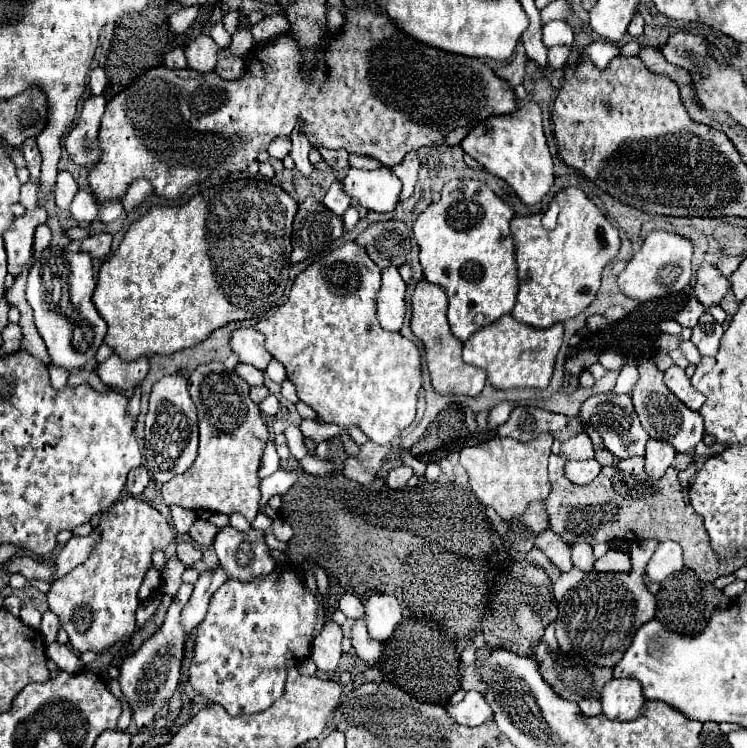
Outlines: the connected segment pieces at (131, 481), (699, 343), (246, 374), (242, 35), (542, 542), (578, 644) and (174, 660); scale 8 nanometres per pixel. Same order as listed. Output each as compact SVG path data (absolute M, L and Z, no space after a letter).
M137 467L137 469L131 469L131 471L129 471L125 489L127 489L131 495L139 497L139 495L143 493L143 489L147 487L147 483L149 483L149 471L147 471L147 467Z
M707 311L701 315L699 323L693 327L691 341L703 355L715 355L719 349L719 339L723 335L721 323L717 323Z
M239 363L239 365L237 365L237 373L239 373L251 387L255 387L255 385L263 385L265 373L263 373L261 369L253 367L253 365L243 365L243 363Z
M247 27L237 29L237 33L233 35L233 41L231 41L231 55L235 55L235 57L247 55L251 51L251 43L253 43L251 29L247 29Z
M545 529L543 533L539 533L535 545L537 545L561 571L569 571L569 569L573 567L573 563L571 563L571 553L569 553L569 545L567 545L553 529Z
M633 541L630 546L631 571L629 573L587 573L577 585L573 585L559 603L559 615L555 621L557 641L561 651L579 653L591 663L613 667L633 641L635 631L655 617L655 597L649 593L643 573L651 559L657 541Z
M187 583L181 585L179 593L173 597L173 603L167 611L167 617L165 617L161 629L155 635L151 635L133 655L125 657L119 667L121 693L125 695L125 701L131 707L133 721L139 729L153 725L153 721L157 719L157 713L171 701L173 693L179 687L181 659L183 659L183 647L185 647L185 639L187 639L187 633L181 625L181 611L189 601L191 591L193 591L193 585L187 585Z

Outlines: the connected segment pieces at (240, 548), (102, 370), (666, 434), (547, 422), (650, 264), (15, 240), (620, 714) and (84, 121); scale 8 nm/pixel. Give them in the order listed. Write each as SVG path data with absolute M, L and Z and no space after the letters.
M231 525L221 527L213 541L213 551L225 567L227 577L253 579L255 575L269 575L275 569L271 549L265 543L261 529L237 531Z
M111 355L105 363L97 365L95 371L105 385L127 391L141 385L141 381L147 377L149 359L139 357L137 361L121 361L117 355Z
M641 359L637 371L639 371L639 379L633 385L631 399L633 399L635 411L641 419L641 425L647 429L651 439L667 441L677 451L691 453L695 449L695 445L703 439L703 433L705 433L703 417L699 413L691 411L689 407L683 407L683 403L679 403L679 399L675 399L675 395L671 395L671 391L663 383L663 373L657 369L653 359Z
M517 407L511 411L507 423L499 425L497 437L511 437L517 441L531 441L541 433L561 431L567 423L565 415L551 413L539 407Z
M663 229L651 231L645 237L643 247L631 257L627 267L619 273L617 283L619 289L639 301L649 301L655 297L665 297L671 293L681 291L691 281L691 257L693 257L693 243L687 237L681 237L677 233L669 233Z
M31 209L19 217L13 217L11 229L7 229L3 233L5 251L7 251L7 271L13 277L17 277L21 273L23 265L27 265L31 261L35 227L45 223L45 219L47 219L45 209Z
M611 679L601 691L603 715L615 721L629 721L639 715L645 699L637 679Z
M103 95L87 97L77 125L69 131L69 135L65 139L67 153L81 167L91 167L93 163L97 163L97 159L101 155L97 131L99 131L103 111L105 111Z

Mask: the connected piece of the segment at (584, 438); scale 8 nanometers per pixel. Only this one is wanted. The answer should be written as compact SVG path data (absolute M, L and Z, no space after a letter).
M585 431L567 439L561 447L561 455L565 459L593 459L593 443Z

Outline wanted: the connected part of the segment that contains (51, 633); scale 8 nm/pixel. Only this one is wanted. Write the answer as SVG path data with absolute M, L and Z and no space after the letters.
M45 611L45 613L43 613L43 621L41 621L41 633L45 635L47 645L55 641L57 629L59 629L59 619L57 619L57 615L51 613L51 611Z

